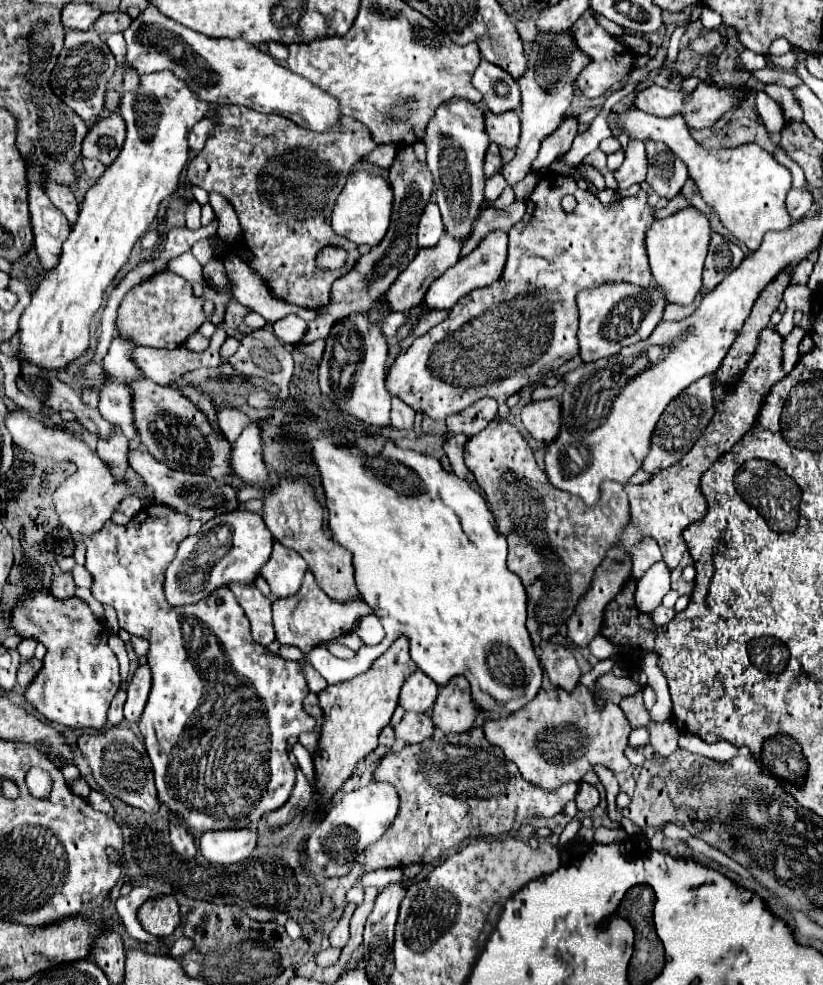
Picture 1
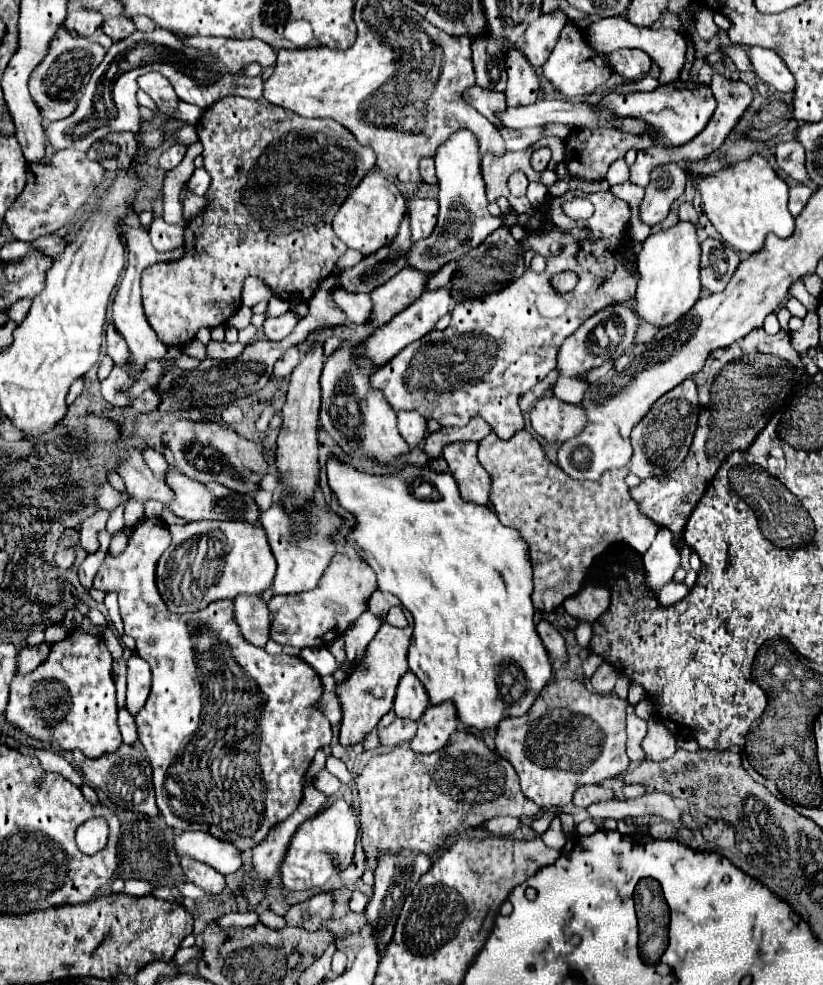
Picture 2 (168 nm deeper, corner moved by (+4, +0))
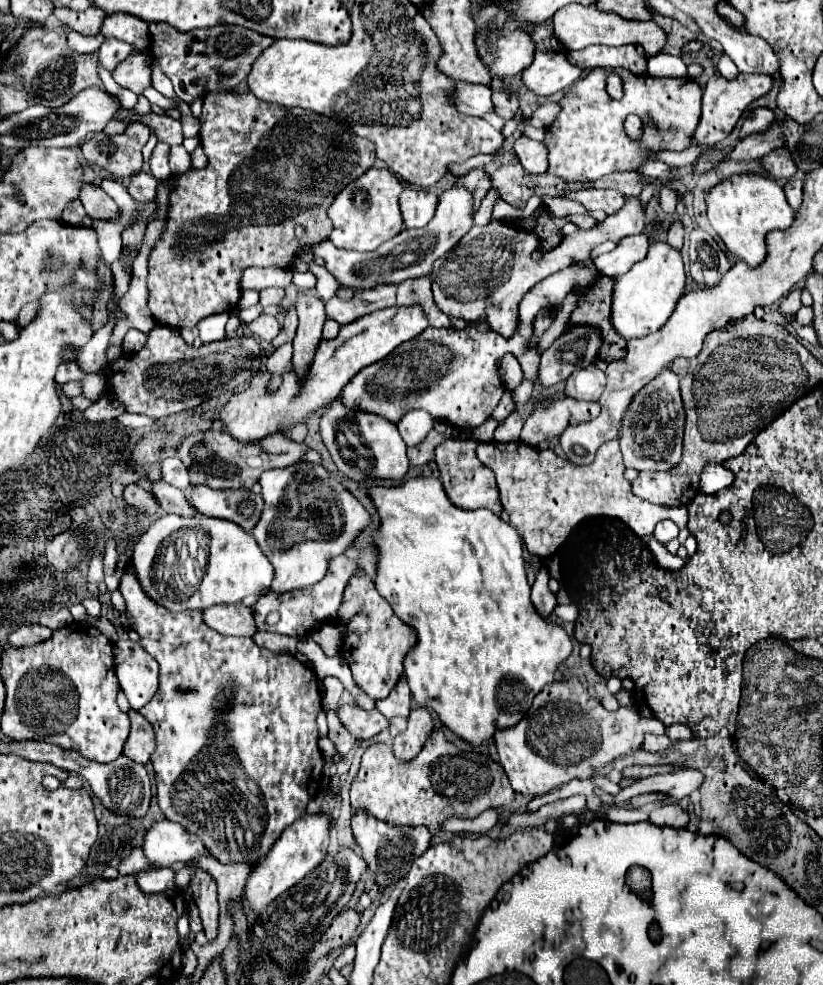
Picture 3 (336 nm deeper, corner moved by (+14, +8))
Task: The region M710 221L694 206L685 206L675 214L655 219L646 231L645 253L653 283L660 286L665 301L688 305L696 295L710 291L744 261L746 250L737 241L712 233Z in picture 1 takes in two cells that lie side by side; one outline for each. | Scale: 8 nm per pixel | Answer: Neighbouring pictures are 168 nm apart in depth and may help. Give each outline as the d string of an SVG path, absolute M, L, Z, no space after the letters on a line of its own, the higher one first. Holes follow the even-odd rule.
M689 205L670 216L656 218L646 231L645 253L648 255L649 269L653 283L661 287L665 301L688 305L696 295L704 292L702 273L711 240L710 227L708 216Z
M716 232L711 233L702 273L704 292L716 288L723 278L738 268L744 261L746 253L744 246L737 241L727 240Z

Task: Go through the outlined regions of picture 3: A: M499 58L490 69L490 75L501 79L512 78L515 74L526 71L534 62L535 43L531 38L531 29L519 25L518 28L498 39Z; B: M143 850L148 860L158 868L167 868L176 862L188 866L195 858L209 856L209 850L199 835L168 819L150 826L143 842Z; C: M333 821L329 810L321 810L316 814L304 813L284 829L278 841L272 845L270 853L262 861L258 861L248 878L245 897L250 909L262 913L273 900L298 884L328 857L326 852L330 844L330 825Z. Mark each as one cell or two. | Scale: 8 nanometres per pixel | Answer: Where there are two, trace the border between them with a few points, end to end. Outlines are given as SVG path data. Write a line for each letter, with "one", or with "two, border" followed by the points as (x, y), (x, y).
A: one
B: one
C: one

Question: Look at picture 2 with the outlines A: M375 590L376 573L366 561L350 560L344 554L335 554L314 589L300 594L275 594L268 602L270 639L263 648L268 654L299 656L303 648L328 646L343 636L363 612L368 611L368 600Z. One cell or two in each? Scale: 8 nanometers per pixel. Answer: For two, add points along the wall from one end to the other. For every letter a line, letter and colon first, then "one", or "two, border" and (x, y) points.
A: two, border (270, 639), (285, 644), (300, 649)

